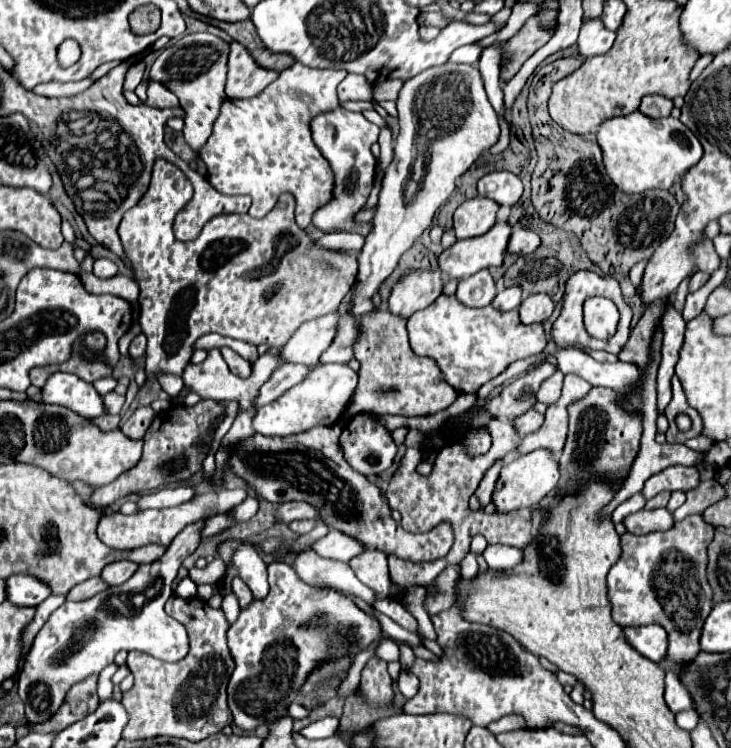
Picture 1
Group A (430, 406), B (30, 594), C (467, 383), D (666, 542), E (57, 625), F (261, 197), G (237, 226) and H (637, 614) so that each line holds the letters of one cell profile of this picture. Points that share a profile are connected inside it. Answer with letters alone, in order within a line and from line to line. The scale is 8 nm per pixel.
A
B
C
D H
E
F
G

